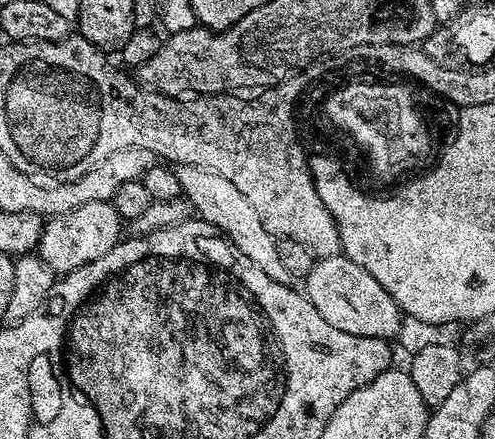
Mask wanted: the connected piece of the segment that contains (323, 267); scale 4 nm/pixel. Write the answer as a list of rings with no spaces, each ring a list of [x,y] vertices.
[[[344,255],[317,258],[304,285],[307,299],[320,315],[324,315],[324,323],[332,323],[332,327],[348,331],[348,335],[394,339],[402,329],[404,314],[396,299],[392,299],[392,295],[388,295],[388,291],[360,267],[360,263],[352,263],[352,259]]]

